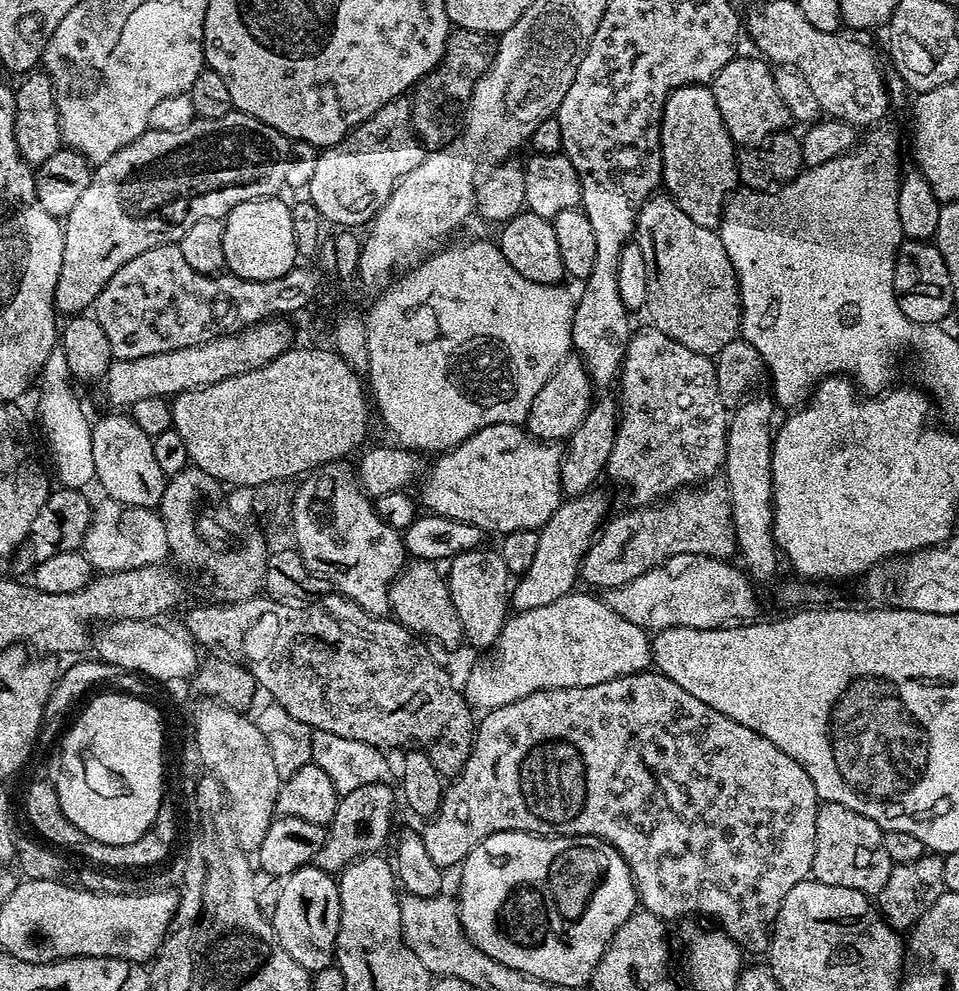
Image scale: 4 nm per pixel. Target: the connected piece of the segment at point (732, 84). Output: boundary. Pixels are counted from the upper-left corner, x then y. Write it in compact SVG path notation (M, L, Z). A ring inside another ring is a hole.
M763 58L755 59L731 60L710 81L714 102L718 102L718 114L722 114L722 122L732 143L737 146L760 144L767 136L783 132L793 123L786 102L782 102L782 97L774 86L773 65Z

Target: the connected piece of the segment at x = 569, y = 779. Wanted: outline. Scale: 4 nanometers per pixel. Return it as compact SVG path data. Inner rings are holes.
M655 670L637 672L635 676L619 676L610 682L598 682L598 686L555 688L526 694L526 698L518 698L518 702L485 711L481 716L484 717L481 720L479 717L474 728L472 752L460 773L445 787L440 811L422 828L426 850L430 850L430 858L434 858L441 870L448 870L451 864L459 865L470 854L470 850L478 846L478 842L495 832L529 832L535 836L597 836L614 845L618 854L622 854L630 866L643 911L665 922L676 920L679 916L713 916L720 923L717 925L722 931L735 940L741 949L749 953L767 953L780 903L798 882L811 877L816 853L814 822L818 797L810 774L806 774L806 770L802 770L802 766L798 766L790 754L778 750L778 746L762 738L762 734L706 706L706 702L698 702L698 698L694 698L694 694L686 694L678 682Z

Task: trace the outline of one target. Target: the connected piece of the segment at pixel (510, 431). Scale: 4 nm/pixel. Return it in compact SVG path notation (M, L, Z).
M495 424L486 426L470 438L466 438L455 448L439 453L431 461L422 483L419 485L418 500L433 516L445 516L458 522L466 522L480 528L481 533L503 534L519 528L539 528L558 510L562 503L560 490L560 458L562 448L559 443L535 440L519 424Z

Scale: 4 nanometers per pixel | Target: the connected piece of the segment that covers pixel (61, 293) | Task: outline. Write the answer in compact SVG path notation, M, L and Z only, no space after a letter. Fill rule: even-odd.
M233 110L227 112L222 118L210 118L209 120L197 118L191 124L181 128L154 128L143 132L137 140L130 142L110 158L106 158L106 162L95 165L90 178L90 186L86 186L82 198L78 198L74 210L70 210L70 214L62 224L64 245L62 246L62 270L58 274L58 286L56 287L57 313L87 313L95 305L98 294L102 294L106 282L110 282L110 278L114 278L114 274L118 274L118 270L122 270L122 266L126 262L130 262L130 258L138 258L138 254L146 254L146 250L154 250L154 246L177 243L186 234L186 230L190 230L190 226L194 226L194 222L202 222L202 218L223 220L230 210L234 210L234 206L238 206L242 202L250 202L263 196L277 195L281 191L279 188L285 187L284 179L286 178L286 158L288 157L289 143L287 136L283 136L278 130L266 126L266 122L262 122L253 116L247 116L244 112Z

